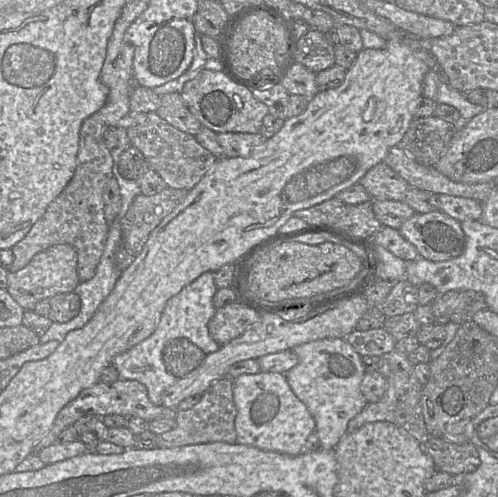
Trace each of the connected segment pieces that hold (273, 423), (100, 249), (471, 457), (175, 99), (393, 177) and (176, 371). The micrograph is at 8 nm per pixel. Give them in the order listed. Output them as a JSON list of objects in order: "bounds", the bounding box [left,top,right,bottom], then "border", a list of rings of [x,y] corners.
[{"bounds":[233,373,316,456],"border":[[[283,373],[243,374],[233,380],[237,409],[237,443],[290,456],[299,455],[316,423],[306,405],[293,393]]]},{"bounds":[8,114,114,282],"border":[[[97,114],[82,123],[75,173],[64,190],[49,204],[42,217],[31,227],[23,239],[11,249],[13,263],[8,272],[16,272],[26,266],[39,252],[57,244],[69,244],[77,252],[77,272],[80,282],[91,280],[104,252],[109,232],[105,219],[103,193],[108,181],[114,177],[111,152],[103,140],[106,124]]]},{"bounds":[421,437,481,475],"border":[[[430,437],[421,445],[432,457],[437,471],[461,475],[475,471],[481,463],[478,450],[471,442],[454,444],[443,438]]]},{"bounds":[156,93,202,136],"border":[[[169,93],[161,97],[161,106],[156,112],[160,118],[182,132],[196,136],[202,124],[191,113],[180,93]]]},{"bounds":[359,162,410,201],"border":[[[384,162],[370,168],[359,180],[371,199],[404,201],[410,185]]]},{"bounds":[163,339,206,379],"border":[[[187,339],[169,341],[163,349],[163,361],[169,373],[178,379],[186,377],[205,359],[206,354]]]}]

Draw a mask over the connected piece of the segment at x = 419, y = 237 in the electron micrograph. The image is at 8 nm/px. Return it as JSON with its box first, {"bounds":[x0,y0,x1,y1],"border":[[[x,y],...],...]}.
{"bounds":[399,210,465,262],"border":[[[439,210],[415,213],[399,232],[416,247],[419,257],[434,262],[456,258],[465,248],[461,222]]]}

